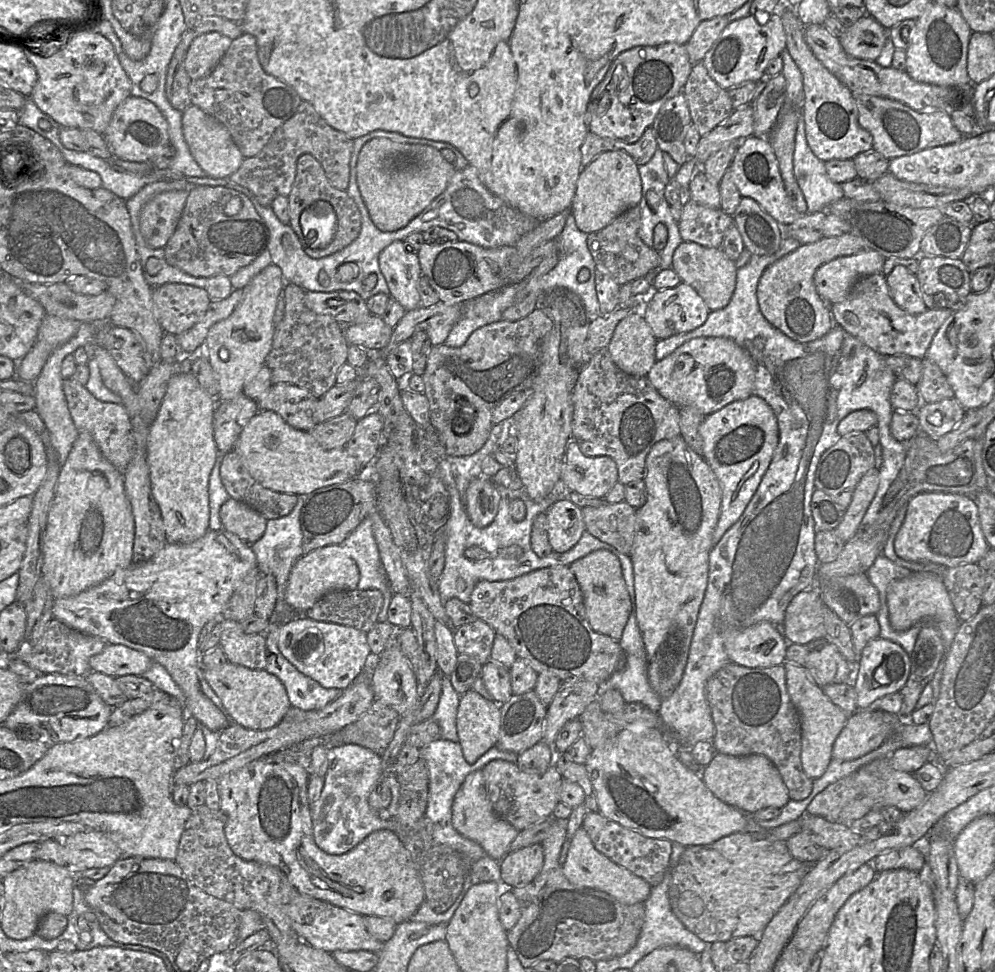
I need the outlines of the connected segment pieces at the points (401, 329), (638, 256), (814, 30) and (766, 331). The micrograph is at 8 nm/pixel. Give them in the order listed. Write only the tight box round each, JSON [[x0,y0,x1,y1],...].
[[378,301,463,358],[587,204,659,286],[804,24,975,118],[655,238,906,748]]

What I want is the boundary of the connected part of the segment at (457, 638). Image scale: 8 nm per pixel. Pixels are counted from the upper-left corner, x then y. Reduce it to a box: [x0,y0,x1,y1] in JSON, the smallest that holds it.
[454,618,495,664]

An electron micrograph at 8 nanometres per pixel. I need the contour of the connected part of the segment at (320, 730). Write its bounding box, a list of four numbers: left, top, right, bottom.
[172,671,374,787]

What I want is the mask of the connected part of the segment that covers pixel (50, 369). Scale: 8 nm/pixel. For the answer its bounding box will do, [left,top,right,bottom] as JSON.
[34,322,95,466]

